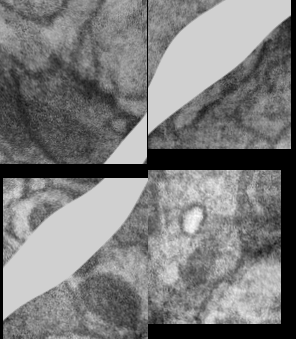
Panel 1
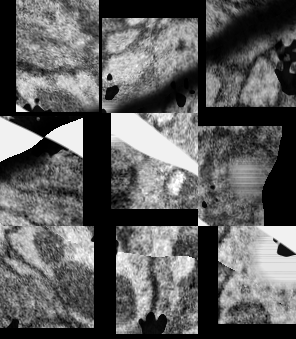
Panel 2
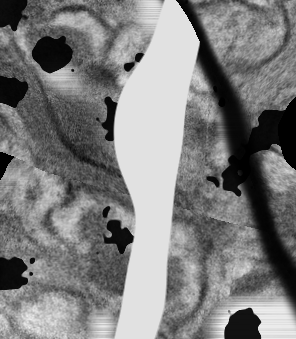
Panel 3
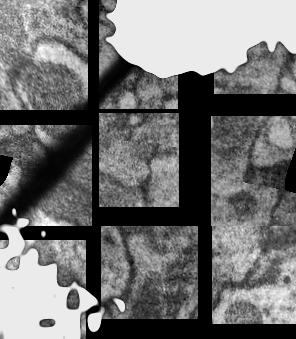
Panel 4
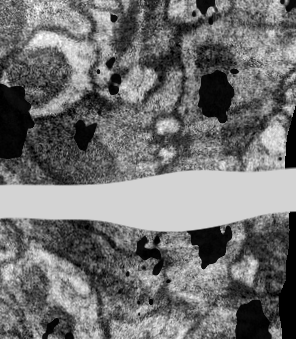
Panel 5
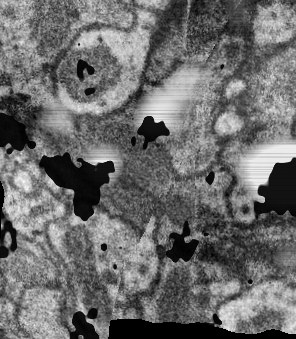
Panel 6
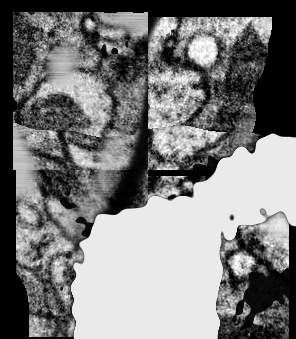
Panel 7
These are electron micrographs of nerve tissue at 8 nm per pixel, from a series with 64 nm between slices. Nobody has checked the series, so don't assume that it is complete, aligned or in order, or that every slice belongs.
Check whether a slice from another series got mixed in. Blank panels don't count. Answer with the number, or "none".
none

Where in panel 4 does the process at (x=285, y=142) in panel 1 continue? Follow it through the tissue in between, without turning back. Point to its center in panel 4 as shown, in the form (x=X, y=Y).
(x=279, y=144)

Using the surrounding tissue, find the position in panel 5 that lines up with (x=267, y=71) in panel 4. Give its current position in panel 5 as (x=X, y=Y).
(x=257, y=95)

